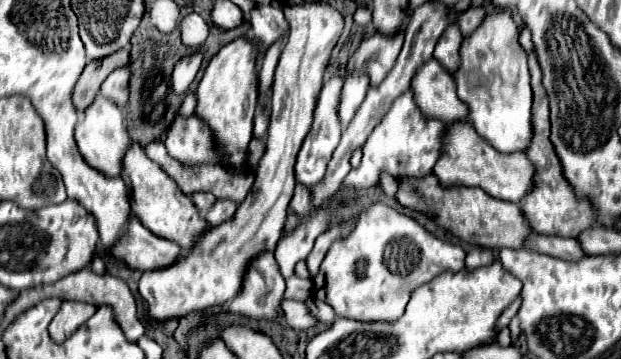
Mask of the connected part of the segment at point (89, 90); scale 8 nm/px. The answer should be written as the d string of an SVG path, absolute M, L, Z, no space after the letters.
M119 50L117 54L111 54L109 58L101 58L97 62L89 62L75 86L73 102L79 112L83 112L97 96L103 80L117 68L129 66L129 50Z

